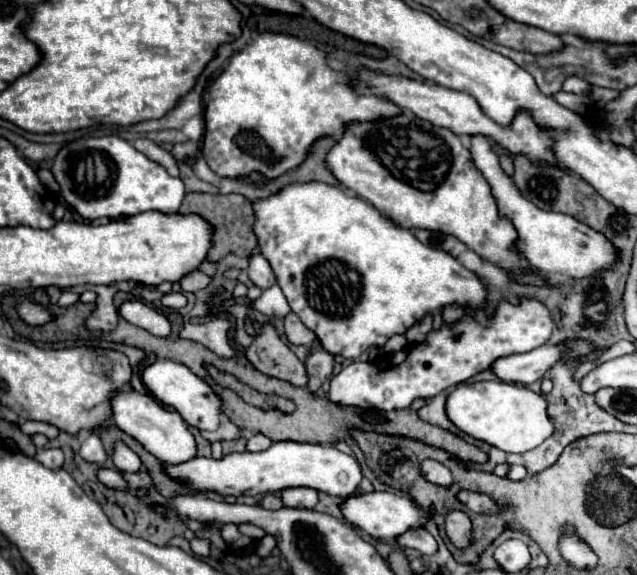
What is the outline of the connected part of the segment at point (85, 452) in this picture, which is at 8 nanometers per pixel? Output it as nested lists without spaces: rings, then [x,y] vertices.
[[[91,433],[91,435],[81,443],[79,453],[81,453],[81,457],[83,457],[85,461],[89,461],[89,463],[99,463],[99,465],[101,465],[101,463],[107,459],[107,453],[105,453],[103,443],[101,443],[101,439],[99,439],[97,433]]]

